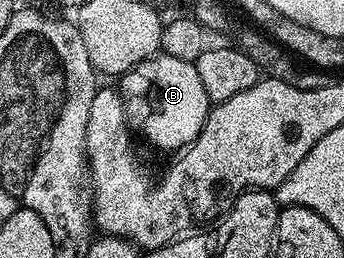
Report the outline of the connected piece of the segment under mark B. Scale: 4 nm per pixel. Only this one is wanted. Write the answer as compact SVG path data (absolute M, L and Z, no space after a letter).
M164 55L149 57L120 78L119 89L130 102L137 101L139 108L149 109L145 117L145 133L150 143L161 149L184 150L203 131L209 118L211 102L207 91L203 91L197 66L191 61Z

